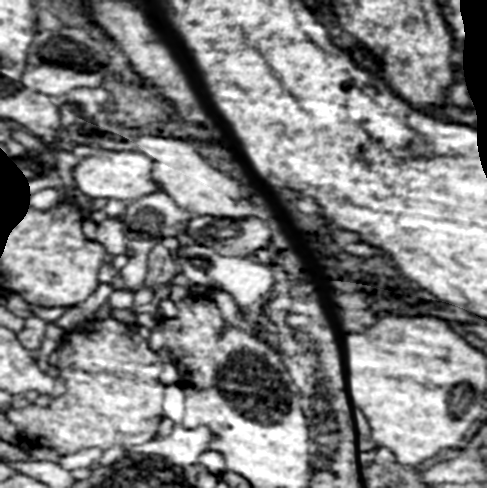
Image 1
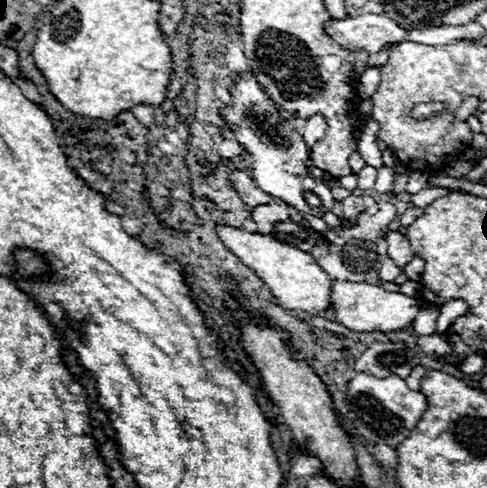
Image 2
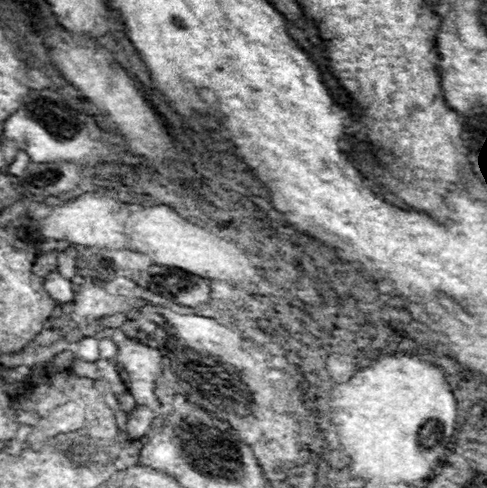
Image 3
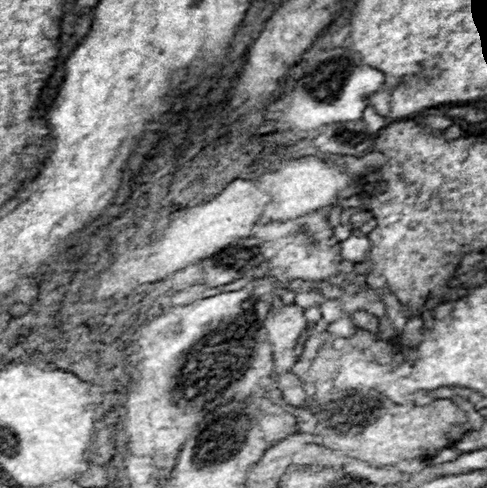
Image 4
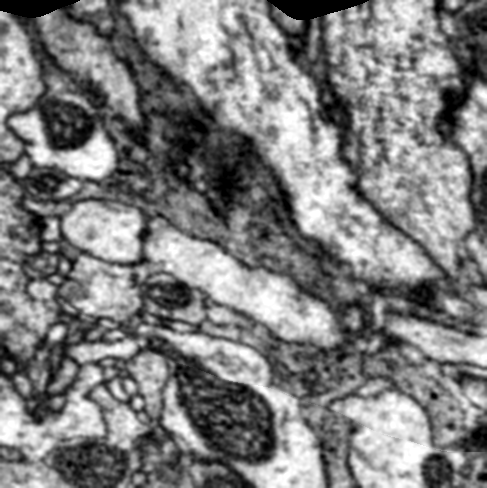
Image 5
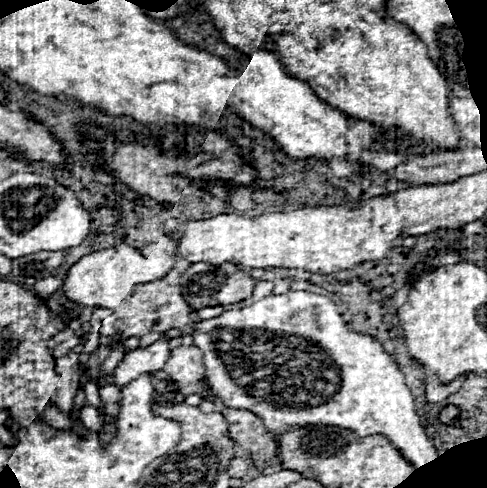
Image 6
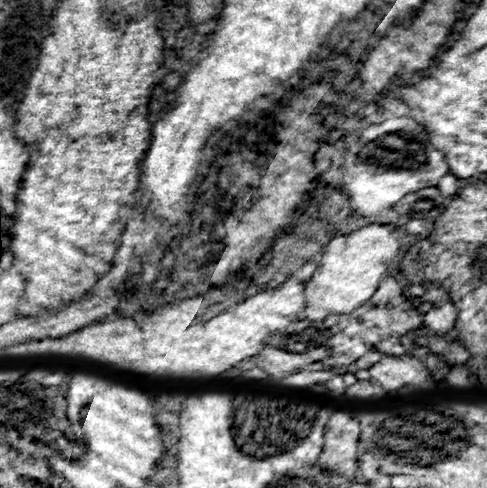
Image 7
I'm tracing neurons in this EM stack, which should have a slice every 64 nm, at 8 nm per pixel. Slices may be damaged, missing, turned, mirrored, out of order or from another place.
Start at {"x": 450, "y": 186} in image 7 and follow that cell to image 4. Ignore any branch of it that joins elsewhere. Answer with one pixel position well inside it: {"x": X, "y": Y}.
{"x": 374, "y": 122}

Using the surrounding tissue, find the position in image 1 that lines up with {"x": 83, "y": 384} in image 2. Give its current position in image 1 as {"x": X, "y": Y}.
{"x": 342, "y": 34}

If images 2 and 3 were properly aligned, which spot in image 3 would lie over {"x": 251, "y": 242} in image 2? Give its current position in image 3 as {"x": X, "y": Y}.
{"x": 205, "y": 262}

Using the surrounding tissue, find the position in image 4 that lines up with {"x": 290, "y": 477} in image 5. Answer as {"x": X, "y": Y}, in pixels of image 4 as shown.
{"x": 150, "y": 436}

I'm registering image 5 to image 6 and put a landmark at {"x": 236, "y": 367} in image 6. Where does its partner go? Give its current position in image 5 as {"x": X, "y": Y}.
{"x": 191, "y": 392}

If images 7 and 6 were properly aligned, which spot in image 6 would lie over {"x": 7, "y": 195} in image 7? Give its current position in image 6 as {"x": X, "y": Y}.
{"x": 431, "y": 38}

